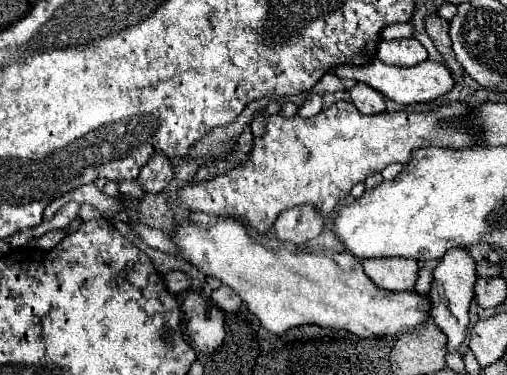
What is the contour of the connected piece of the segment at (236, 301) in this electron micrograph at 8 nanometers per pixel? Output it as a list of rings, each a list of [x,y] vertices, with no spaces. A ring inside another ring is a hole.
[[[220,286],[220,288],[212,290],[210,298],[214,300],[216,306],[220,306],[226,312],[236,312],[240,308],[240,304],[242,304],[240,296],[232,288],[228,288],[228,286]]]

